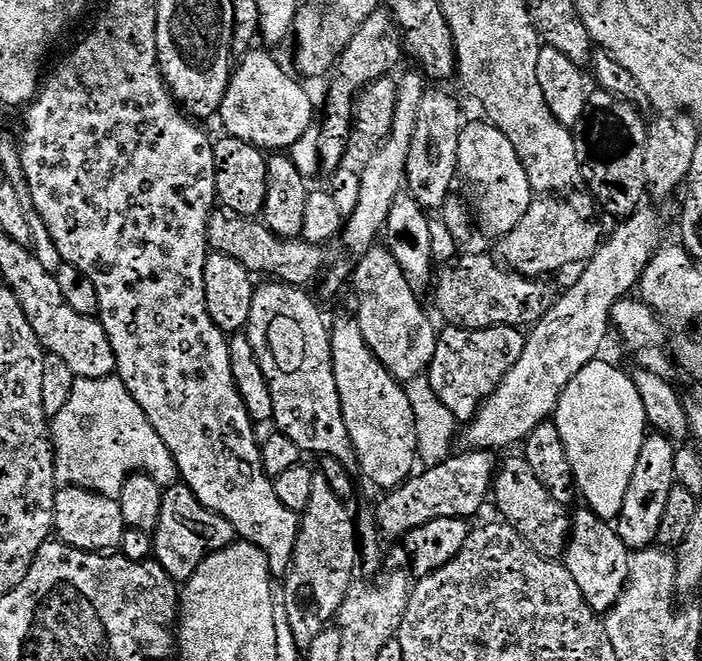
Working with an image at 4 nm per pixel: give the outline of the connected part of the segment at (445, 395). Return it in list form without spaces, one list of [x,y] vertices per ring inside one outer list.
[[[448,326],[439,333],[436,353],[426,379],[432,383],[434,394],[457,422],[471,421],[481,404],[494,394],[494,390],[506,378],[508,371],[522,358],[525,333],[516,326],[493,326],[479,330],[465,330],[460,326]]]

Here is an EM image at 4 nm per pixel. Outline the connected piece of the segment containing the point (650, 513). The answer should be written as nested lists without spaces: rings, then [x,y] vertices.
[[[667,438],[645,439],[638,454],[638,466],[634,466],[634,478],[626,490],[622,510],[614,527],[618,538],[629,550],[644,550],[656,544],[658,525],[662,522],[662,513],[666,511],[666,502],[670,498],[672,485],[677,483],[675,474],[675,456],[677,449]]]

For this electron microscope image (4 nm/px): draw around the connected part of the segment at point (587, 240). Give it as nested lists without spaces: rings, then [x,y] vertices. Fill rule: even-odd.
[[[587,193],[570,197],[535,197],[518,226],[495,243],[495,259],[508,270],[533,280],[544,278],[544,275],[577,261],[588,263],[604,236],[594,220],[594,210],[596,203]]]

